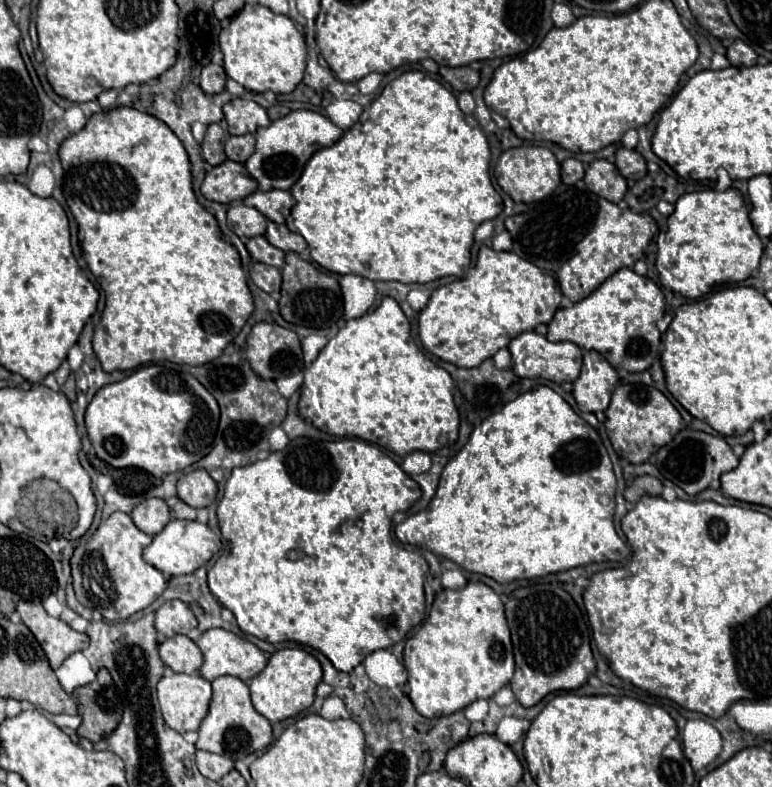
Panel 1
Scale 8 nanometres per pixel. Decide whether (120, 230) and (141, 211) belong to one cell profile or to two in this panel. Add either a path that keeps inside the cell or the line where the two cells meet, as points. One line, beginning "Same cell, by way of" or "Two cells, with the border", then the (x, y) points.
Same cell, by way of (133, 220)

